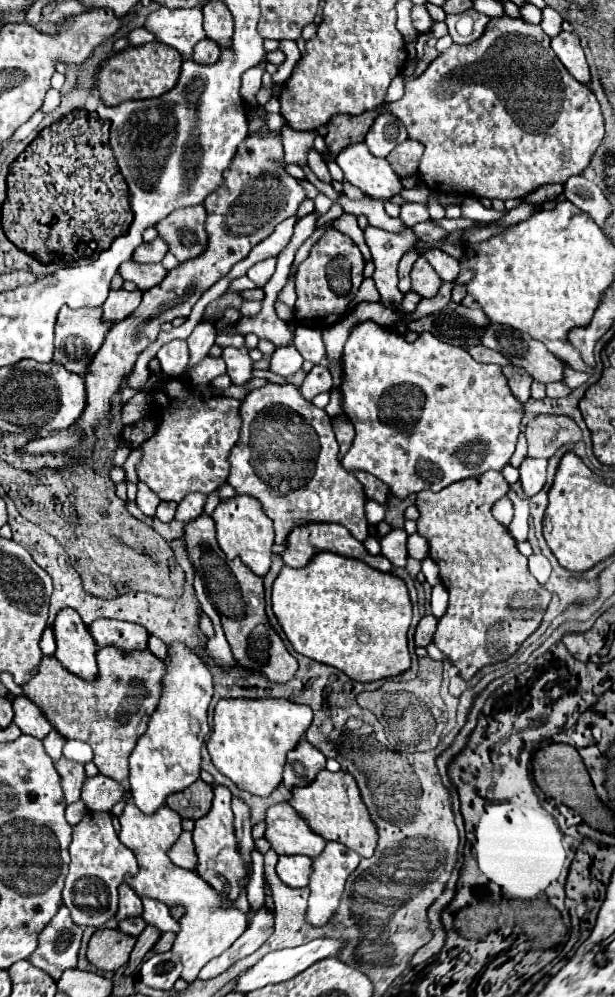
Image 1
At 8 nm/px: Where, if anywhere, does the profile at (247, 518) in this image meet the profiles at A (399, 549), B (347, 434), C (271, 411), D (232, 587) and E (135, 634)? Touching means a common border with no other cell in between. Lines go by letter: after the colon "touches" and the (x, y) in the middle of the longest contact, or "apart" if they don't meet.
A: apart
B: apart
C: touches (264, 512)
D: touches (225, 554)
E: apart

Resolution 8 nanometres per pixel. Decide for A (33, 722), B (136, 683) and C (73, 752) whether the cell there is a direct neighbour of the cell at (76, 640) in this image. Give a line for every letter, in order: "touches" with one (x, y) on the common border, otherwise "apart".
A: apart
B: touches (74, 673)
C: apart

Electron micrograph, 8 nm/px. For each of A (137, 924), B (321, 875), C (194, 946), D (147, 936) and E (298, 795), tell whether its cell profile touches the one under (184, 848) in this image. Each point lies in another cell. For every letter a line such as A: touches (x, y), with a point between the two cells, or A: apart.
A: apart
B: apart
C: touches (173, 861)
D: apart
E: apart

